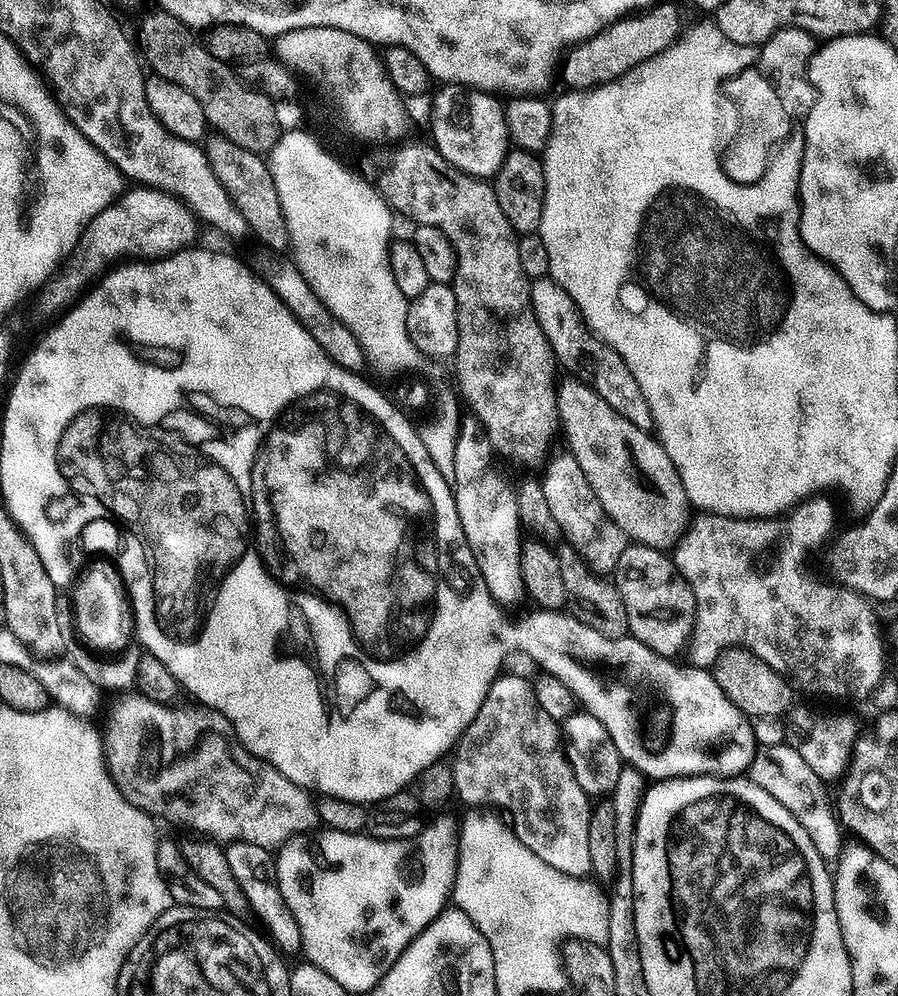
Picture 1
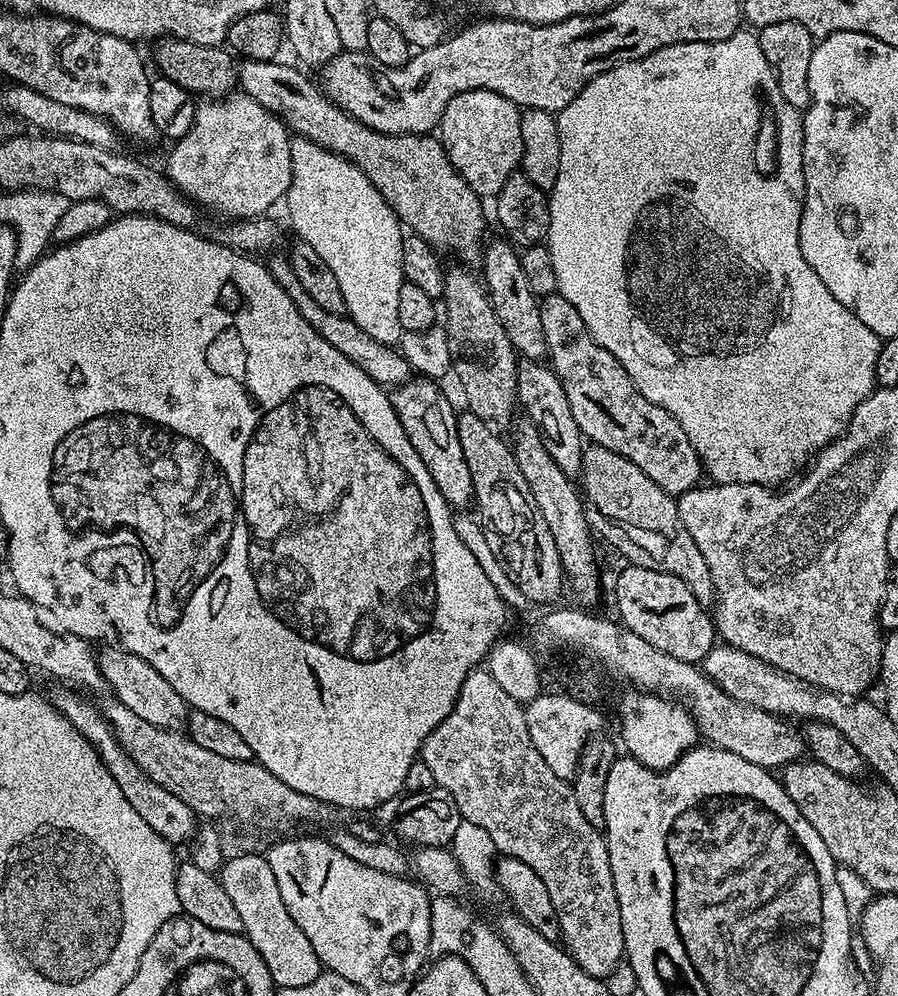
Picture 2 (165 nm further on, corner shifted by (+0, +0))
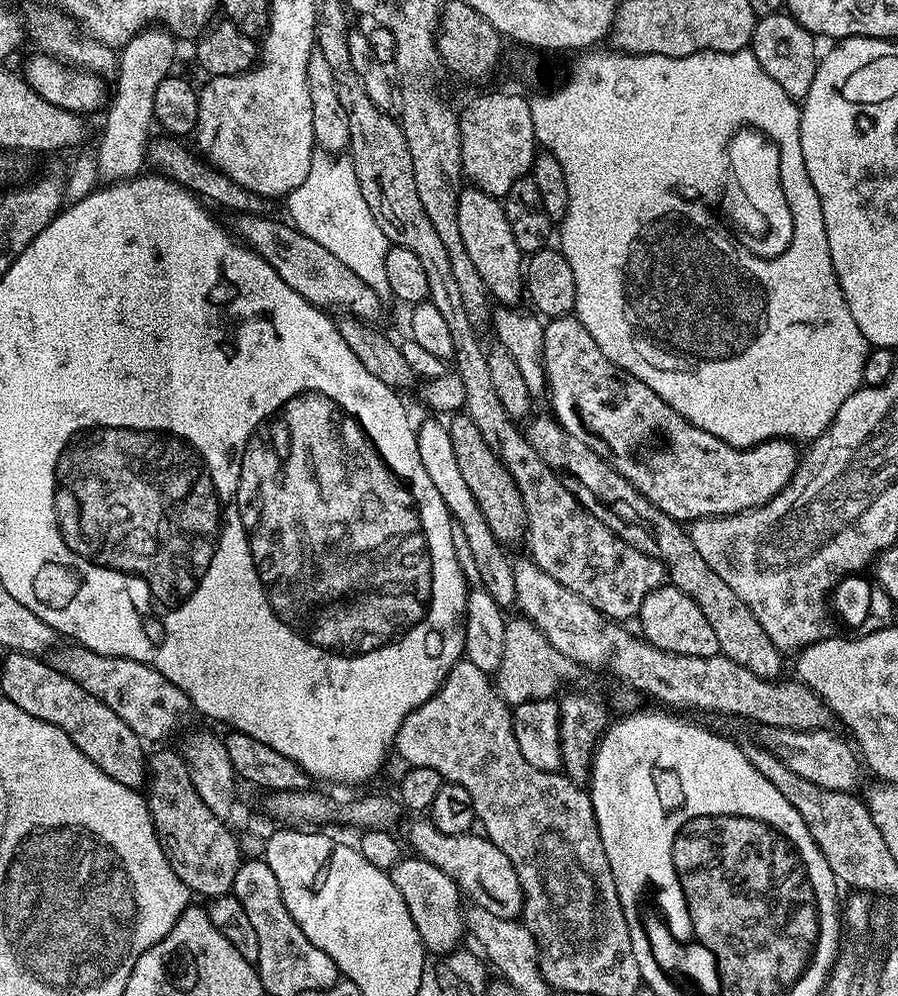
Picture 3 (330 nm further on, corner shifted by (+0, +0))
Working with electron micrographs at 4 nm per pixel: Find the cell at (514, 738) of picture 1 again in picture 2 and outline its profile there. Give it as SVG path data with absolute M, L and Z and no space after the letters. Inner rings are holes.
M487 670L472 672L462 682L460 696L456 700L456 705L450 710L448 717L428 735L426 742L421 746L419 759L424 760L426 766L430 766L430 774L434 774L436 787L445 788L454 798L454 802L458 802L461 820L469 820L474 822L474 826L482 826L482 830L486 830L486 834L490 834L497 853L518 858L518 862L526 862L526 866L530 866L530 870L534 870L534 874L538 874L538 878L542 878L542 882L546 882L546 890L550 893L550 902L554 902L554 914L558 918L560 940L563 947L574 958L574 962L578 962L578 966L582 970L586 970L586 974L608 978L608 975L619 964L622 964L626 956L620 907L614 890L614 878L610 870L608 842L602 835L601 829L590 826L590 822L586 822L582 809L578 807L578 802L574 798L571 783L558 778L558 774L553 774L550 771L550 766L546 766L546 761L542 759L542 754L538 754L538 750L534 750L534 742L530 742L530 730L526 730L526 714L522 705L514 702L514 698L510 698L510 694L506 694L506 690L502 690L502 686L498 686L498 682L494 682L494 678Z

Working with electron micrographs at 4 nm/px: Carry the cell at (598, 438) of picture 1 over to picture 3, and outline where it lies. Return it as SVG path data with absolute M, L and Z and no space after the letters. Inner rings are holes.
M465 187L458 198L458 230L462 233L466 254L470 254L482 282L486 282L489 297L500 306L519 305L519 300L523 301L526 296L526 260L518 250L518 242L514 242L514 233L510 231L510 222L506 222L503 203L478 187Z

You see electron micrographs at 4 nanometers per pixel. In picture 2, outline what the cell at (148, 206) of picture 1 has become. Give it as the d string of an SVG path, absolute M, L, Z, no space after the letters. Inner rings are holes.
M233 90L227 96L208 98L197 103L190 130L171 145L166 175L178 191L209 213L221 212L224 218L263 216L271 213L271 208L288 195L292 181L291 141L288 127L274 113L258 106L258 102L244 92Z

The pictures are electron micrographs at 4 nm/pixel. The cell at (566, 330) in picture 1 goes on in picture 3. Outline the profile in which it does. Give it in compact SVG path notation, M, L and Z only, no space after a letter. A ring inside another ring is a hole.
M575 315L558 316L549 319L545 323L544 369L548 379L547 391L550 396L552 392L552 409L550 409L550 412L554 419L567 432L574 434L574 438L579 438L580 441L586 442L586 446L590 446L590 450L594 450L594 454L602 457L611 468L618 470L618 474L622 474L622 478L629 480L651 504L658 506L658 510L662 510L675 520L691 522L705 520L708 516L733 516L739 512L749 512L751 508L760 508L763 504L773 500L792 481L796 469L800 467L801 453L796 453L797 445L787 438L767 440L765 444L756 444L752 448L735 448L726 442L722 442L722 438L714 438L714 434L694 426L689 420L679 416L669 404L662 402L662 398L658 398L658 394L654 394L654 390L650 390L650 386L646 386L646 382L634 378L626 369L619 368L617 364L610 362L610 358L606 358L606 354L602 354L602 350L598 350L598 342L594 342L594 338L590 338L590 330L586 330L586 326L582 326L582 322L576 319Z

